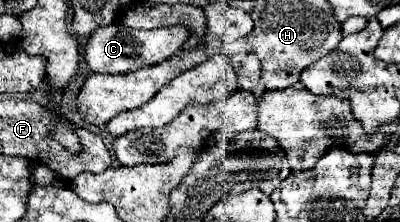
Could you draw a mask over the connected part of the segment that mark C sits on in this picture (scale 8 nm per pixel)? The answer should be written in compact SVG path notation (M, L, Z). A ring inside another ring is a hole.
M112 23L108 27L96 29L90 35L90 39L86 43L84 61L88 63L88 67L94 73L110 73L110 75L132 73L132 71L138 71L148 65L156 65L156 63L172 57L186 39L188 39L188 29L182 25L160 27L154 31L136 31L136 29L128 29L126 25Z

